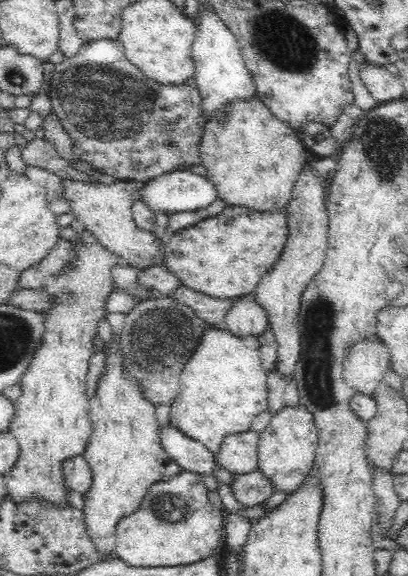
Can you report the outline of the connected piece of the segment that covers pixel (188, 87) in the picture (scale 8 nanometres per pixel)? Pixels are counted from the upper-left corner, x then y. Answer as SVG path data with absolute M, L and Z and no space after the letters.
M98 40L84 44L75 55L66 58L50 73L48 96L52 111L72 139L72 150L78 159L118 180L145 182L172 172L179 164L201 164L200 141L205 125L201 96L194 77L183 85L161 85L135 67L124 52L120 40Z

